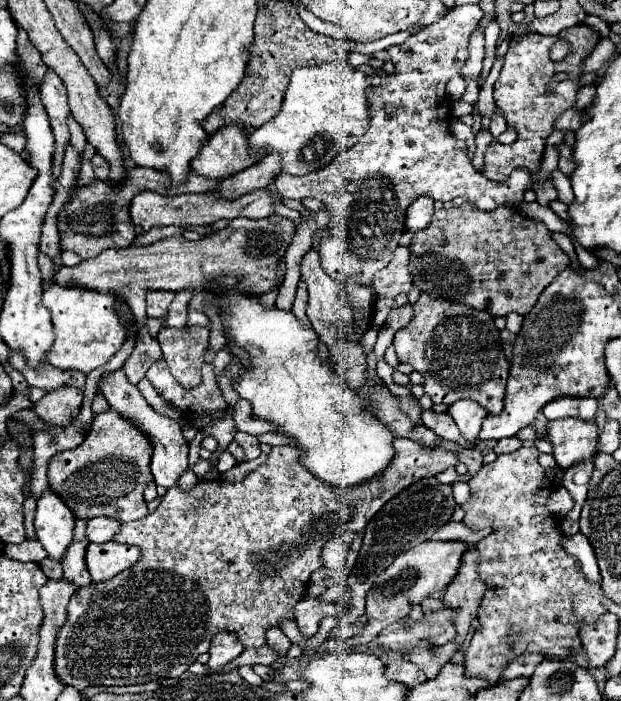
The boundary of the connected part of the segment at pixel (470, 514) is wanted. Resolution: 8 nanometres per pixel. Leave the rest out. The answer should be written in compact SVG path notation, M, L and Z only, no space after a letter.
M519 448L519 450L509 452L509 454L499 454L495 462L485 464L485 466L469 480L471 496L469 496L469 500L461 506L461 508L465 510L463 522L465 522L471 530L472 528L487 528L487 526L495 528L493 534L489 534L487 538L479 540L477 546L475 546L477 552L479 552L479 576L481 576L481 580L485 582L487 590L485 590L485 596L483 596L483 600L481 600L479 614L477 614L477 618L479 618L479 628L475 630L475 634L473 634L473 638L471 638L471 644L469 644L467 652L465 652L465 676L467 676L467 678L483 678L483 680L489 680L489 684L495 684L495 682L499 680L501 670L505 668L505 664L507 664L511 658L519 656L519 654L537 652L537 654L543 654L543 656L547 656L547 658L559 658L559 660L563 660L563 658L569 658L569 656L581 652L581 640L579 640L581 620L593 622L593 620L597 620L597 618L605 612L605 608L601 606L601 590L599 590L599 586L591 586L591 584L583 578L577 560L575 560L573 556L565 554L565 550L563 550L561 544L559 544L559 542L561 542L561 534L563 534L563 532L561 532L561 518L553 516L553 514L545 508L545 502L547 502L547 498L549 498L549 494L551 494L551 490L549 490L551 484L545 480L543 468L539 466L537 456L539 456L537 448Z

